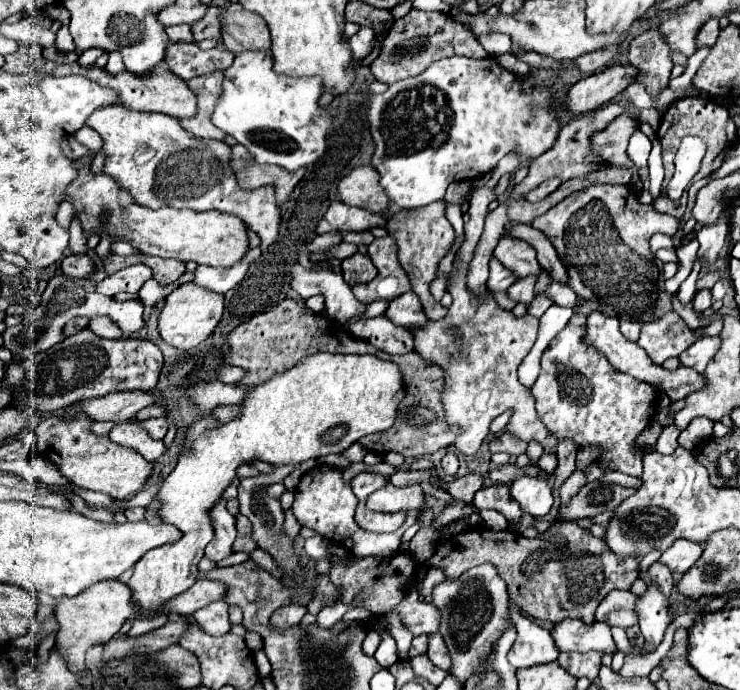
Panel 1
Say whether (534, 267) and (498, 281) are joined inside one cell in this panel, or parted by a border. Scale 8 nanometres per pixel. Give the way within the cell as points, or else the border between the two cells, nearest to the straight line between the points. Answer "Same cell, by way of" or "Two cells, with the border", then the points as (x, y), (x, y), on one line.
Two cells, with the border (493, 257), (497, 258), (504, 266), (506, 266), (506, 268), (509, 268), (512, 272), (514, 272), (514, 274), (517, 275), (519, 279)

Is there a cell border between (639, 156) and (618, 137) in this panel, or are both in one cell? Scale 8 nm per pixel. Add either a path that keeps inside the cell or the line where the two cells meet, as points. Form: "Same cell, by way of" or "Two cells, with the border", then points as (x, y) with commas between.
Two cells, with the border (639, 129), (632, 134), (627, 147), (630, 160), (639, 168)

